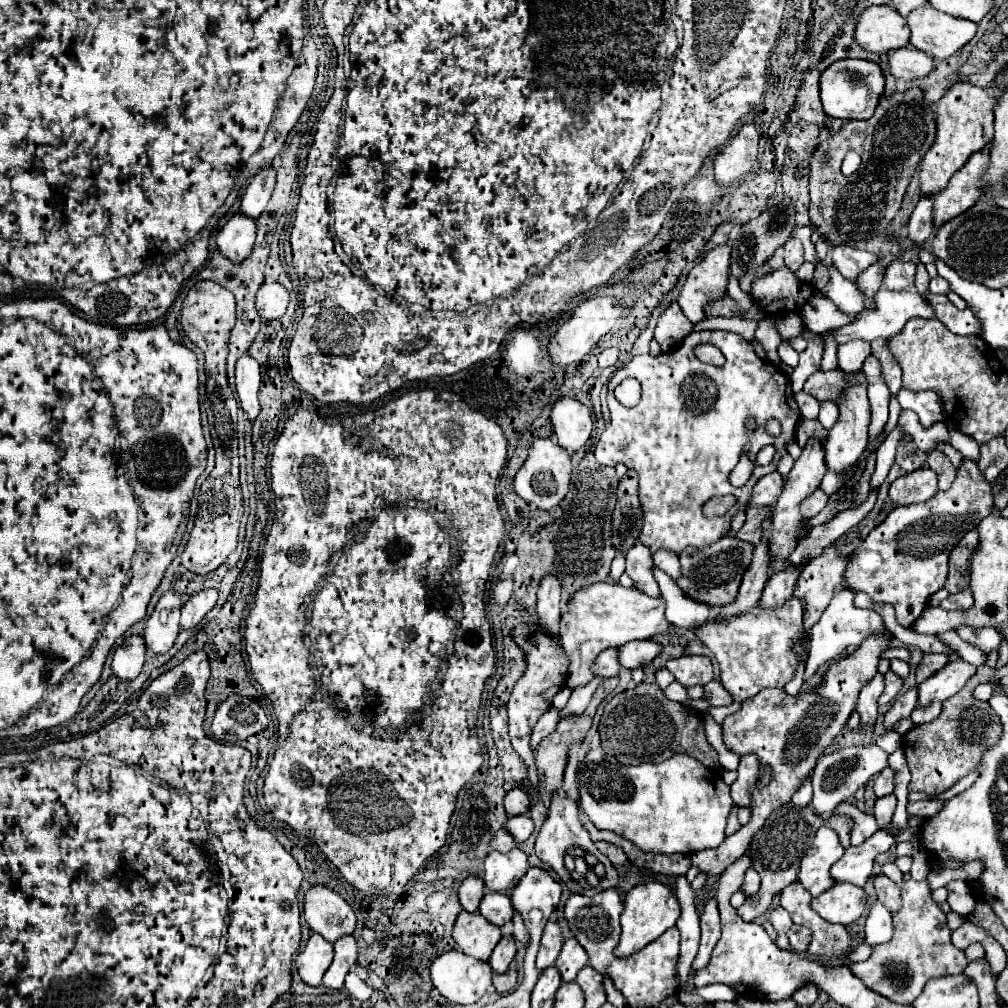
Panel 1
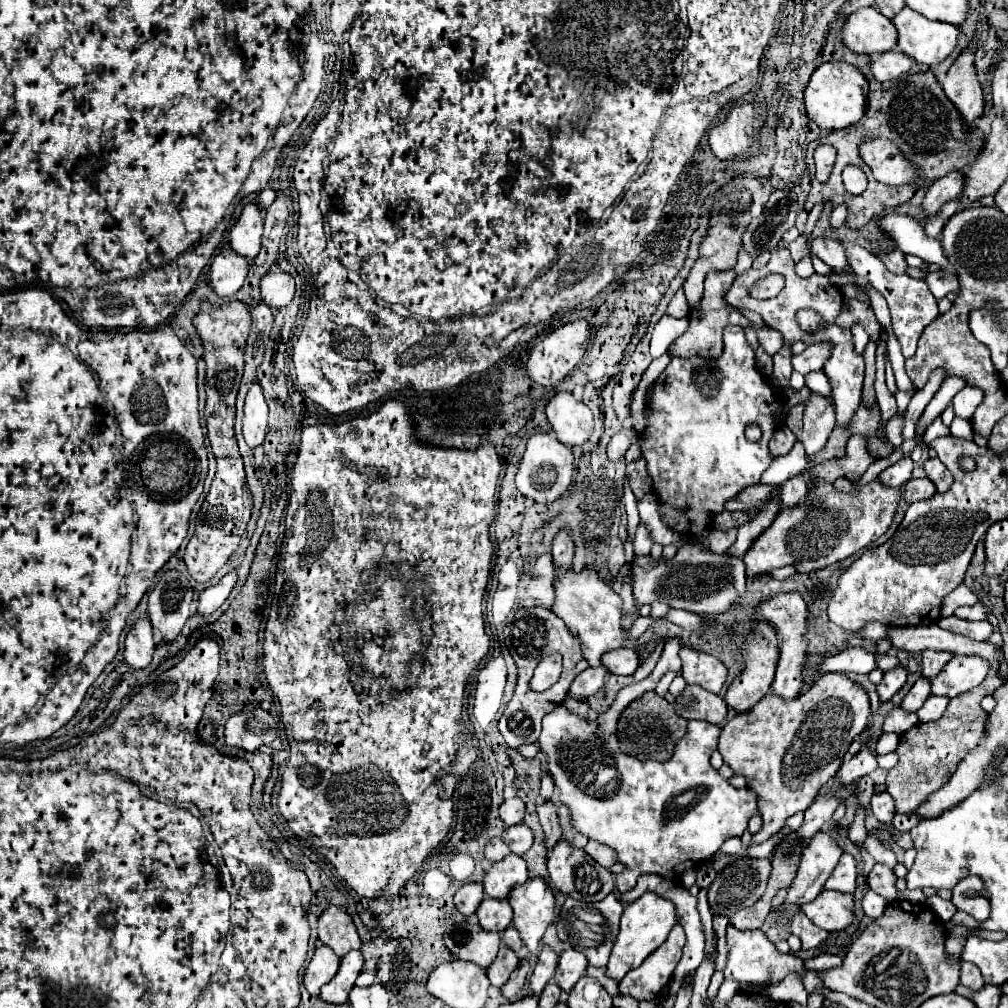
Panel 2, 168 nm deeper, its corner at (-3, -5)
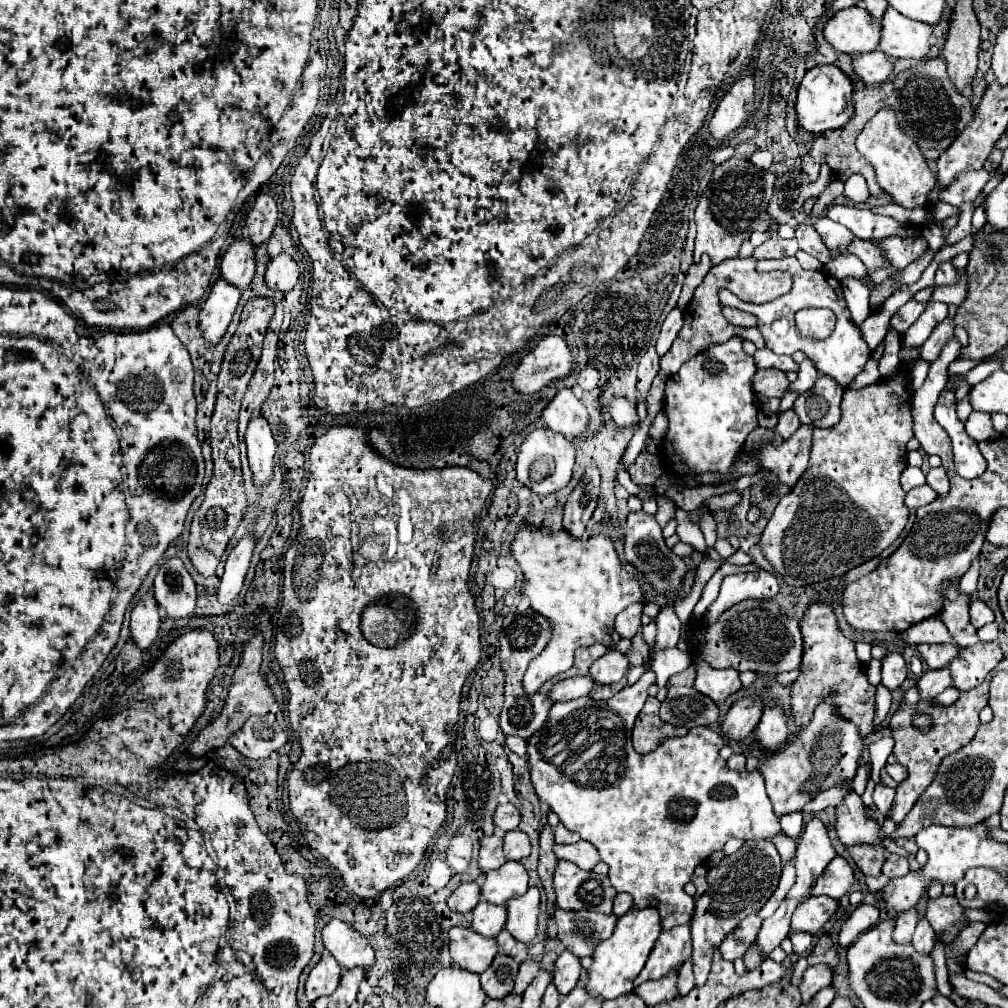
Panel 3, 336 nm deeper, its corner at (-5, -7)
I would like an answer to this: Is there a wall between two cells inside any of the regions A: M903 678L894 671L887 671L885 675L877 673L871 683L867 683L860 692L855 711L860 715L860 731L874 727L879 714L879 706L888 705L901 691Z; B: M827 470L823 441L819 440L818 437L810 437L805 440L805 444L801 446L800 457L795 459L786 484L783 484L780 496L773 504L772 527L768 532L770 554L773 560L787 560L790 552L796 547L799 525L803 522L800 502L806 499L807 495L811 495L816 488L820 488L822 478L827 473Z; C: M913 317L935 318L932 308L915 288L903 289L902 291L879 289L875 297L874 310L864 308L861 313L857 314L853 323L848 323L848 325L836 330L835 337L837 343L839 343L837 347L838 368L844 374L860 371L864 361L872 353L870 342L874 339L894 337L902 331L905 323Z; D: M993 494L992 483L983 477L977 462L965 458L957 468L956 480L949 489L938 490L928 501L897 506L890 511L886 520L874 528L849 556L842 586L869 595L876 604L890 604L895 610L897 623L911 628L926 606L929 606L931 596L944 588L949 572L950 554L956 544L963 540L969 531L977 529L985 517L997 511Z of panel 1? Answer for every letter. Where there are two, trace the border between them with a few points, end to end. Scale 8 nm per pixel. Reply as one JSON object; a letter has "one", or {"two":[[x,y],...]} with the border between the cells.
{"A":{"two":[[883,675],[883,690],[876,701],[879,705]]},"B":"one","C":{"two":[[869,342],[861,338],[855,338],[839,344]]},"D":"one"}

